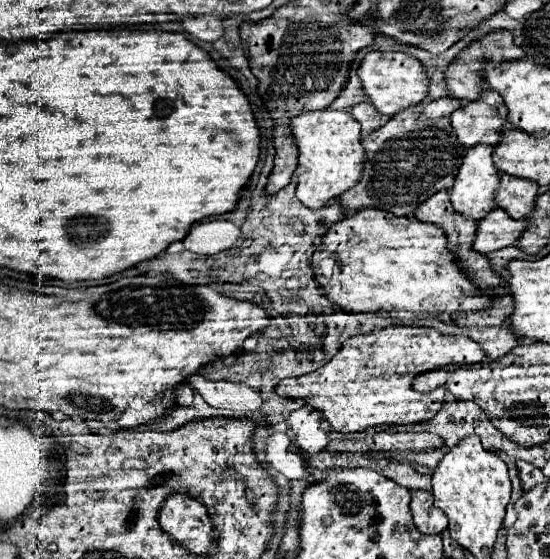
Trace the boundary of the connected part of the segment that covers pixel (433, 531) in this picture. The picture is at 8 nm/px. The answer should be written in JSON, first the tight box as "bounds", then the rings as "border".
{"bounds":[411,491,447,535],"border":[[[411,491],[411,513],[417,529],[425,535],[439,535],[447,529],[447,517],[435,507],[429,491]]]}

